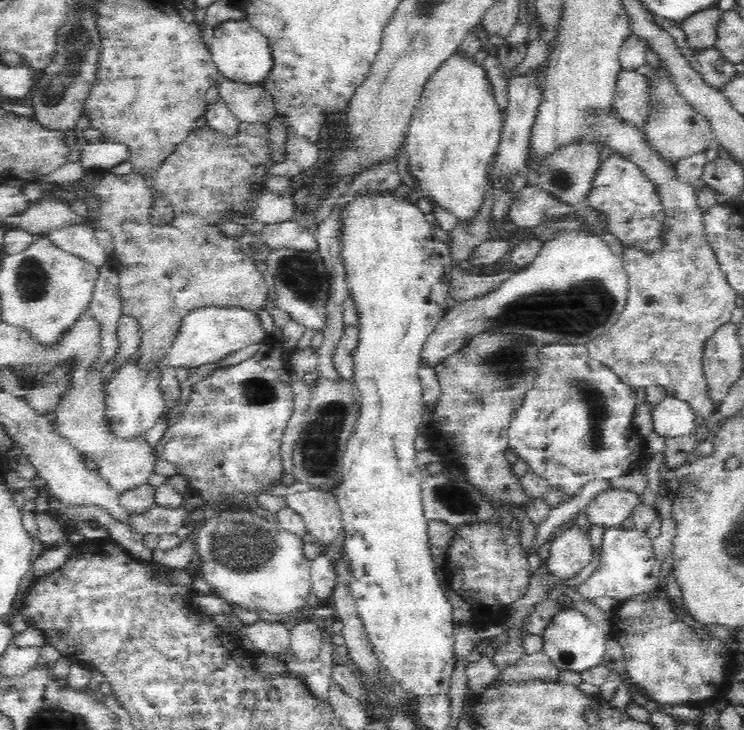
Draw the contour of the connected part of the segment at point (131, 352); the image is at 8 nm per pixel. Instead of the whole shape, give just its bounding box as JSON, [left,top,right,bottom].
[114,313,141,370]

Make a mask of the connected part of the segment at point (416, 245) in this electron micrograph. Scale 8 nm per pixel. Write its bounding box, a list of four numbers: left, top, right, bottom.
[334,190,456,699]

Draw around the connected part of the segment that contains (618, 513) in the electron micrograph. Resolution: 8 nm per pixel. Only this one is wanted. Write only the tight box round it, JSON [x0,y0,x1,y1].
[583,487,642,529]

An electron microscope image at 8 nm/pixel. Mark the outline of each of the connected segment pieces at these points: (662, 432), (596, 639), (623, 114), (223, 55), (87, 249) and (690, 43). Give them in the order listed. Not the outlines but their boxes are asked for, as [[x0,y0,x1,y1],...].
[[652,394,700,437],[542,609,608,673],[613,70,652,133],[209,19,273,85],[48,223,107,268],[681,8,722,52]]

